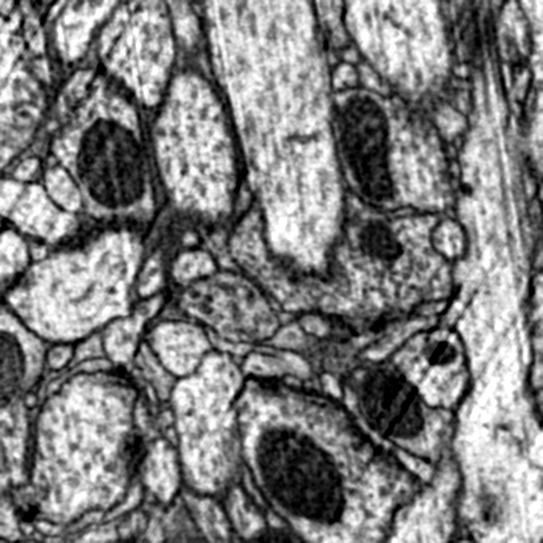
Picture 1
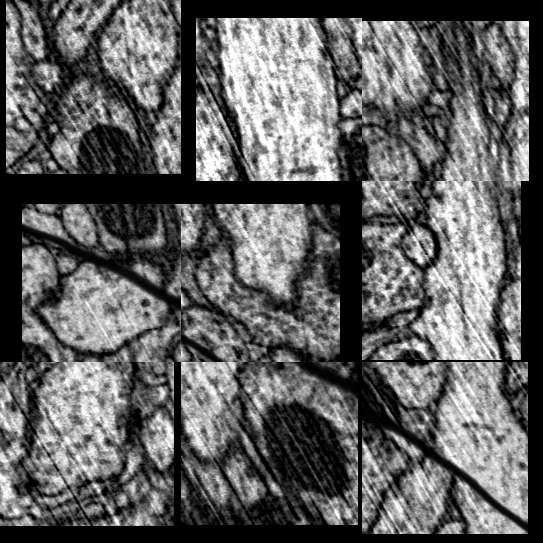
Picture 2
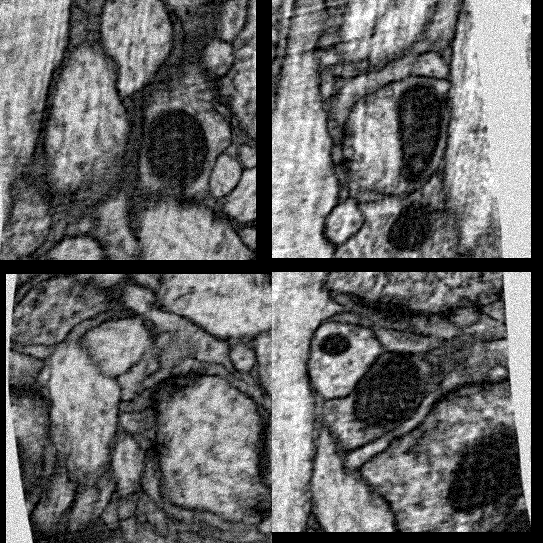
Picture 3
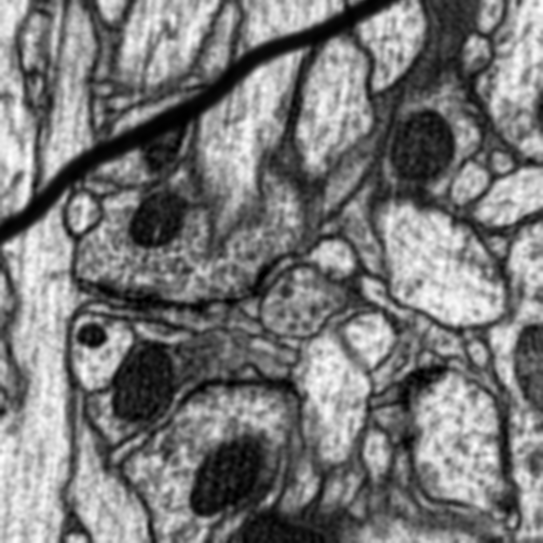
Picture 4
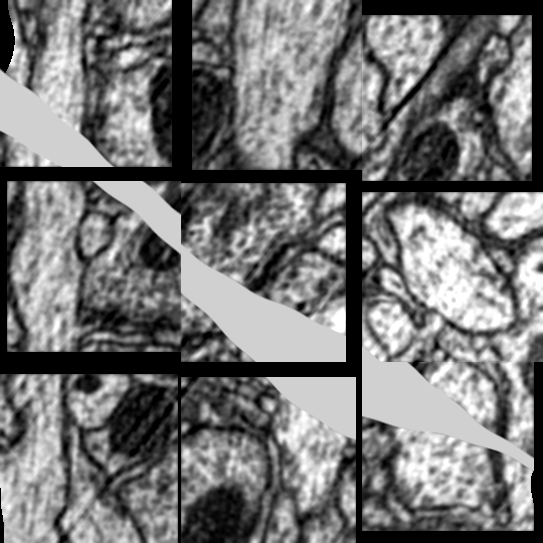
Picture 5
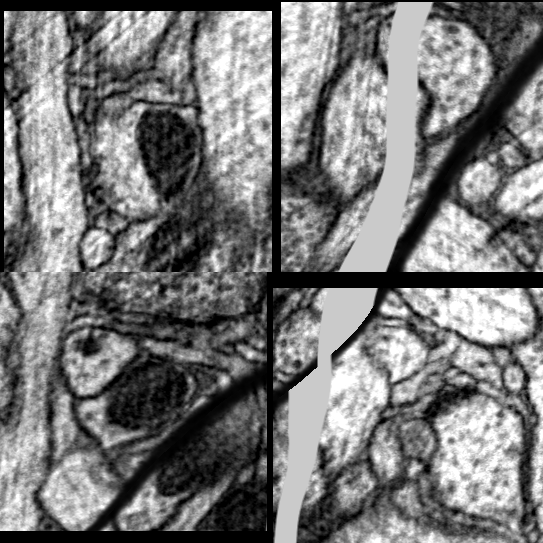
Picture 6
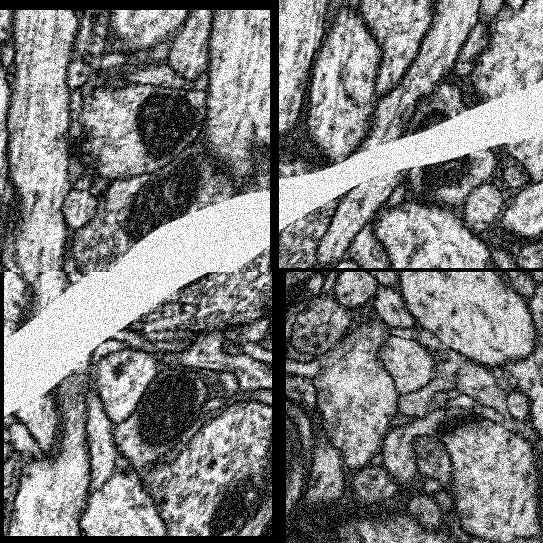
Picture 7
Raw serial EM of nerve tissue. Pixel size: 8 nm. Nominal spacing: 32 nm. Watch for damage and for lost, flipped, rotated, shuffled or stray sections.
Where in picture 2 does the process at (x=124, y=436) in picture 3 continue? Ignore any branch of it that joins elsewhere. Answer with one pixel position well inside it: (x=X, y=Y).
(x=160, y=438)

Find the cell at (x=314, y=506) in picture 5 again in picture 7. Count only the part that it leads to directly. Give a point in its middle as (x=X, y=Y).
(x=356, y=393)

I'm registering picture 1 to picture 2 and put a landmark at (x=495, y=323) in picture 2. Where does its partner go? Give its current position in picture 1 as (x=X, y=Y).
(x=523, y=317)

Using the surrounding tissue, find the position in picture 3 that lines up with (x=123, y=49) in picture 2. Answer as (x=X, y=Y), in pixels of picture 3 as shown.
(x=151, y=35)

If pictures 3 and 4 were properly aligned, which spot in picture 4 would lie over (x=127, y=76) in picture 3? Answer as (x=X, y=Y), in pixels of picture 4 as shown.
(x=381, y=72)

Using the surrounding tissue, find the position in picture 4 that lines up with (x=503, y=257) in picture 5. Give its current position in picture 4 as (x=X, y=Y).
(x=496, y=244)

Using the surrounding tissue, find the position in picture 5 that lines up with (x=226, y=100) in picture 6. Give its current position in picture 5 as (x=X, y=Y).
(x=258, y=62)

